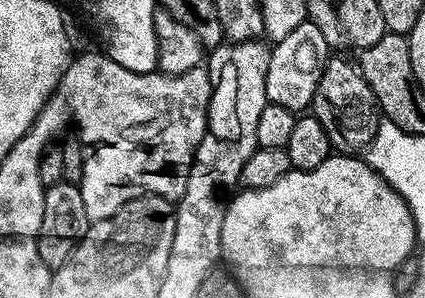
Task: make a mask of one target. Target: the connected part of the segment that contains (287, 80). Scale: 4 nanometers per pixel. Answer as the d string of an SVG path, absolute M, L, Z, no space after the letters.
M305 20L297 28L293 28L289 36L278 39L270 47L270 52L269 68L265 76L268 102L281 104L281 108L289 108L296 112L306 111L317 92L323 65L327 63L329 57L325 36L321 36L317 24Z

